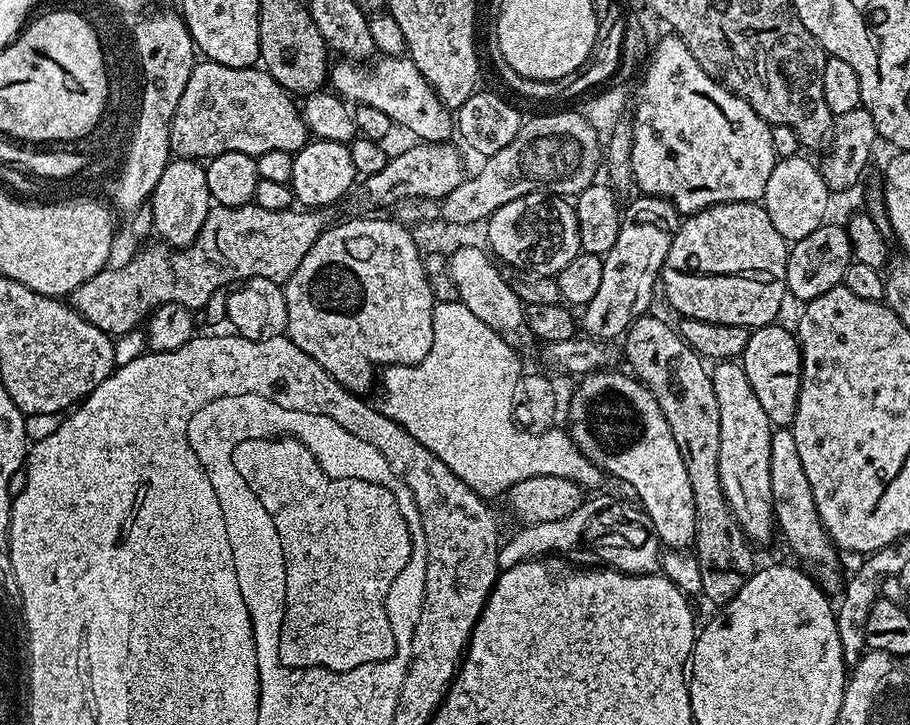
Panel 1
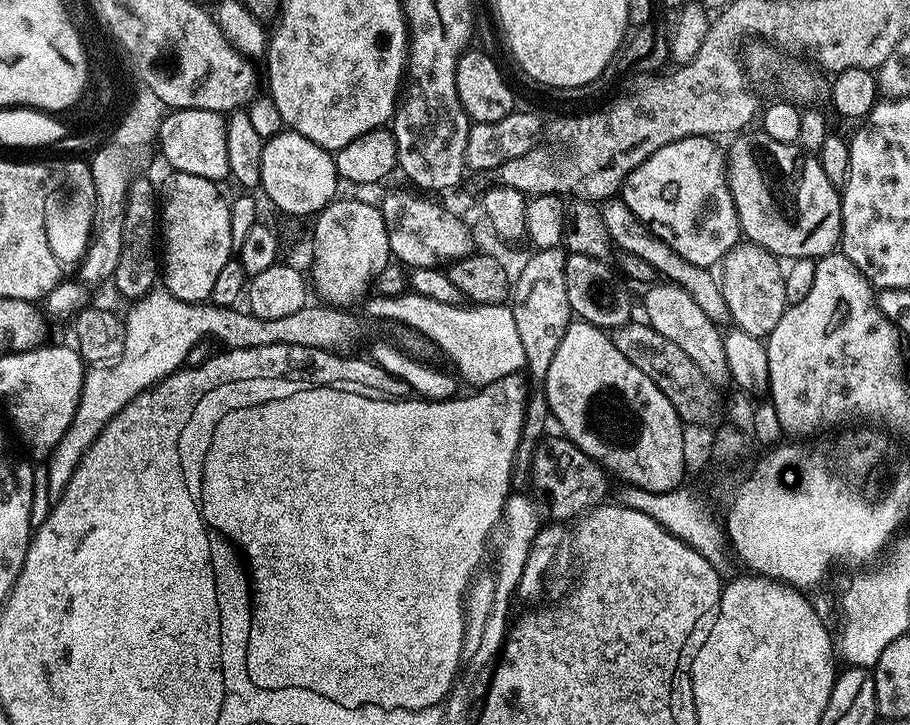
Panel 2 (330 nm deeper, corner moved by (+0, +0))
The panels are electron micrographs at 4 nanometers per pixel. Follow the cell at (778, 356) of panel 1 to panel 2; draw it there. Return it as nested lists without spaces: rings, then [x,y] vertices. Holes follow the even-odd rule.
[[[609,199],[603,205],[602,217],[605,228],[609,232],[611,243],[617,249],[620,247],[621,253],[629,252],[634,254],[634,258],[642,258],[652,268],[653,273],[660,275],[661,272],[664,275],[661,277],[665,281],[677,284],[686,294],[690,294],[690,298],[698,304],[702,314],[706,314],[706,318],[715,322],[729,319],[728,307],[720,293],[719,283],[714,282],[713,273],[702,266],[694,266],[690,262],[686,262],[686,258],[682,258],[674,249],[666,246],[666,242],[662,242],[651,232],[645,230],[644,224],[626,207],[623,199]]]

